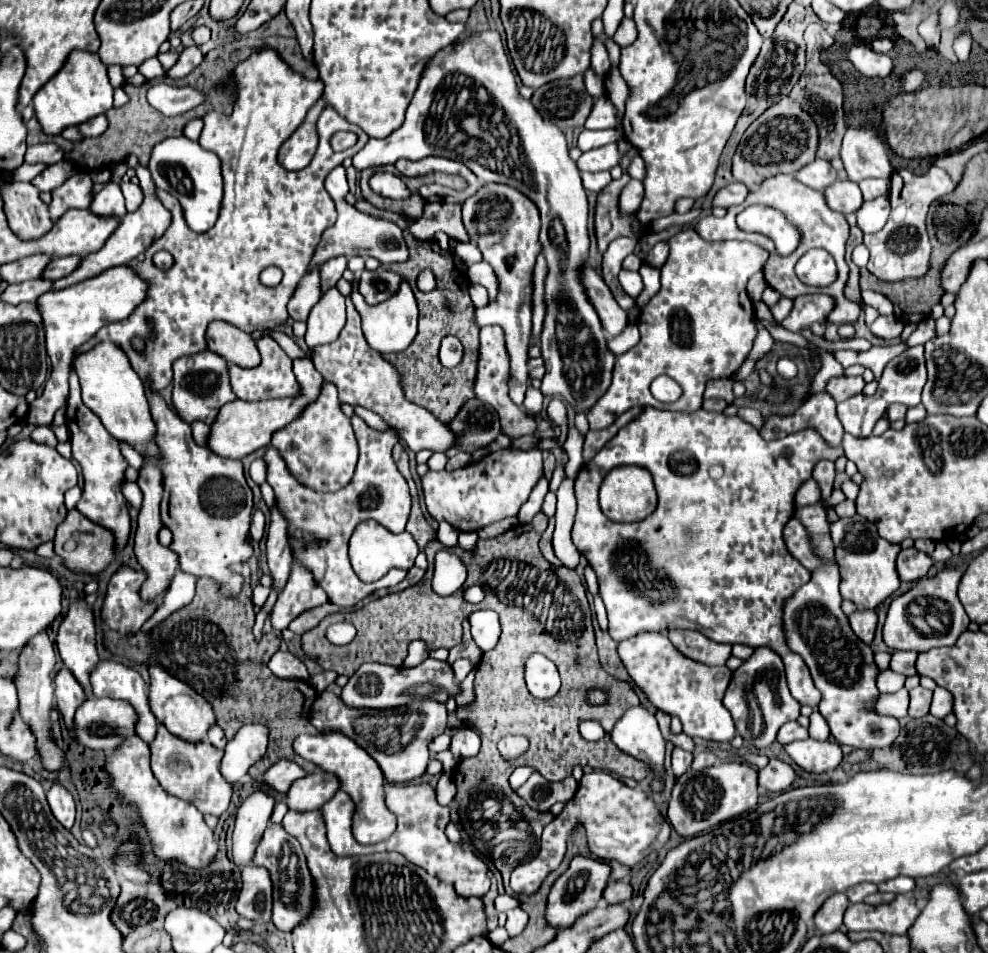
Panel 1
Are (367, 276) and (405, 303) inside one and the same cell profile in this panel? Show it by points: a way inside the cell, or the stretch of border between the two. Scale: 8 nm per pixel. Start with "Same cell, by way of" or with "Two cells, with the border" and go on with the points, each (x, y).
Two cells, with the border (358, 283), (359, 291), (364, 296), (366, 303), (372, 306), (383, 303), (390, 299), (390, 297), (393, 297), (404, 281)

